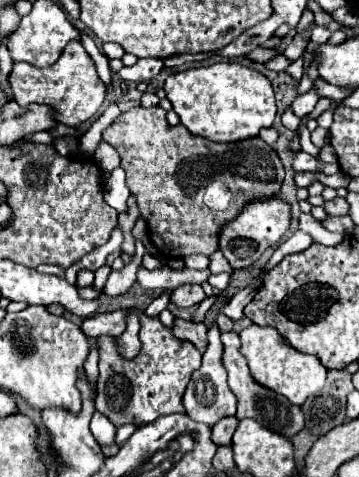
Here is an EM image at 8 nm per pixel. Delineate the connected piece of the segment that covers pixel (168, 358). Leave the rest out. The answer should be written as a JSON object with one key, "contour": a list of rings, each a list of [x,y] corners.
{"contour":[[[140,315],[140,353],[128,361],[120,357],[118,343],[110,335],[98,337],[100,349],[100,377],[98,377],[98,397],[96,409],[104,413],[116,427],[126,423],[146,425],[156,417],[184,413],[182,395],[190,381],[190,373],[200,367],[202,353],[190,343],[174,337],[172,329],[162,325],[158,317]]]}

